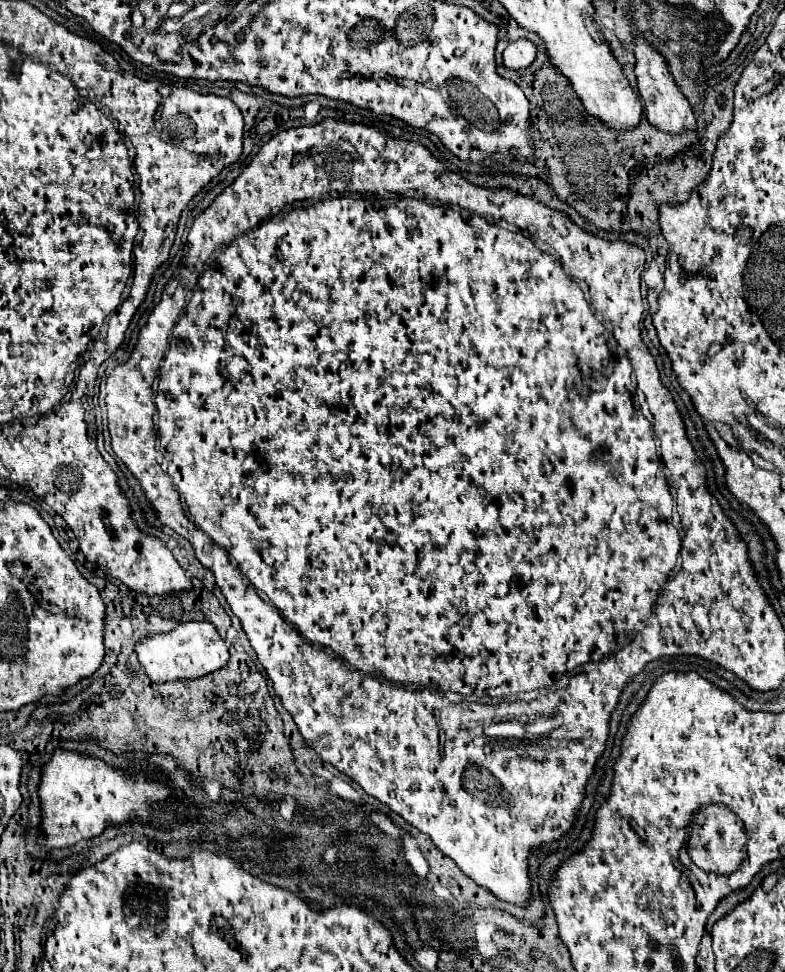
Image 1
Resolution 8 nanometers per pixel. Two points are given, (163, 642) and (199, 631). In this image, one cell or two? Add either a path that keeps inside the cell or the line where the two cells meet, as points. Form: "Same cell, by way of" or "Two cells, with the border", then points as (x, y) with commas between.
Same cell, by way of (180, 634)

